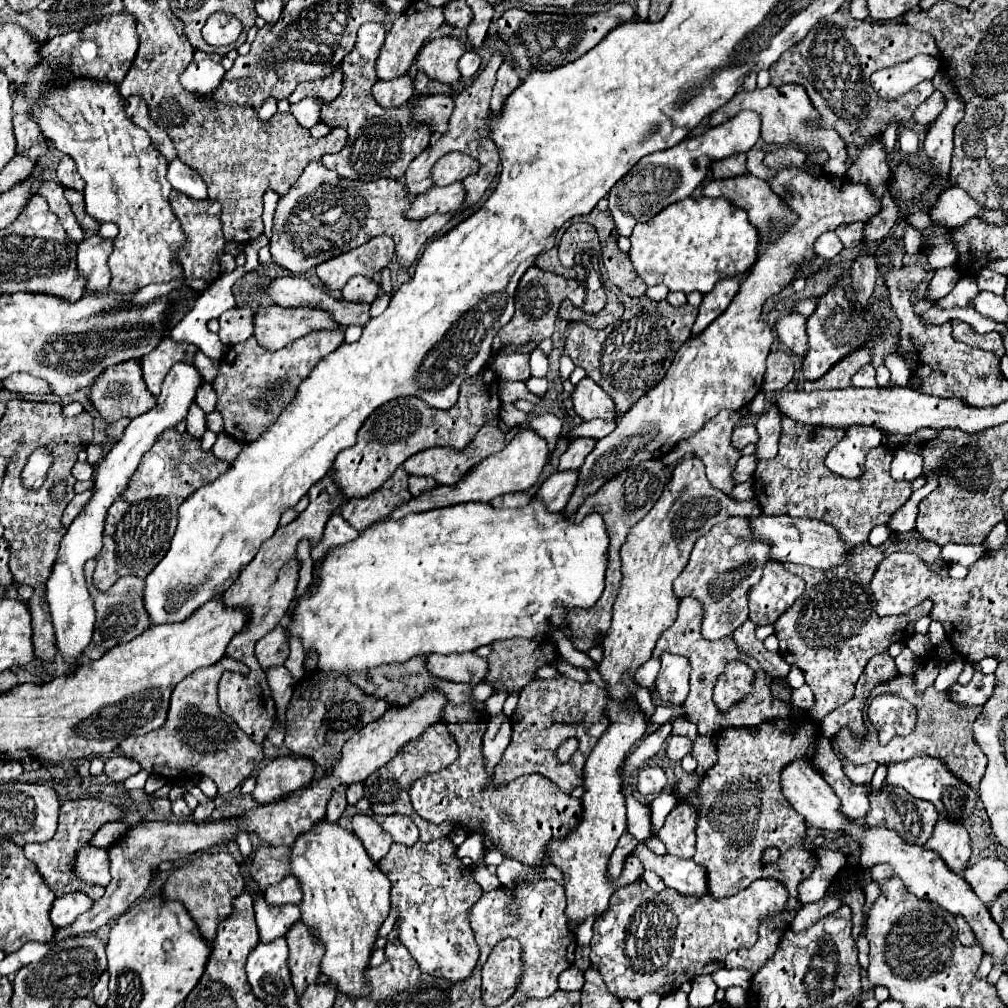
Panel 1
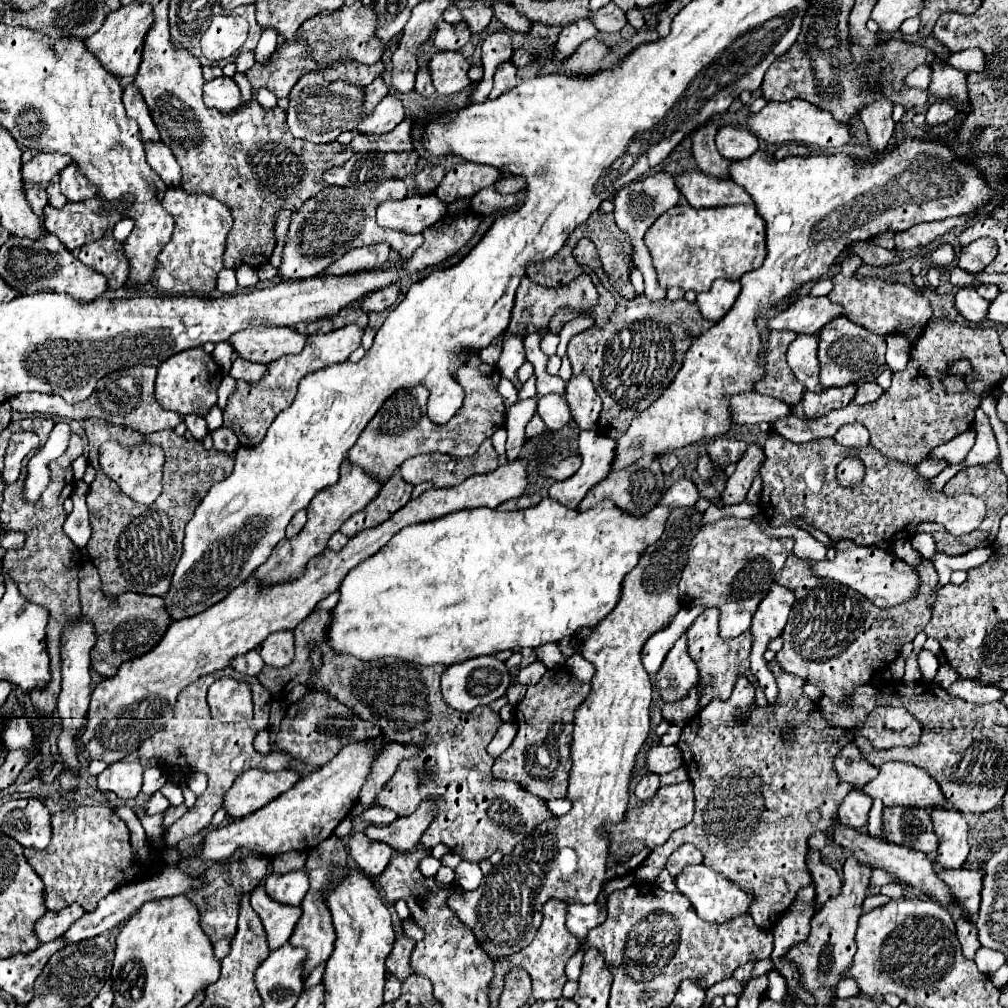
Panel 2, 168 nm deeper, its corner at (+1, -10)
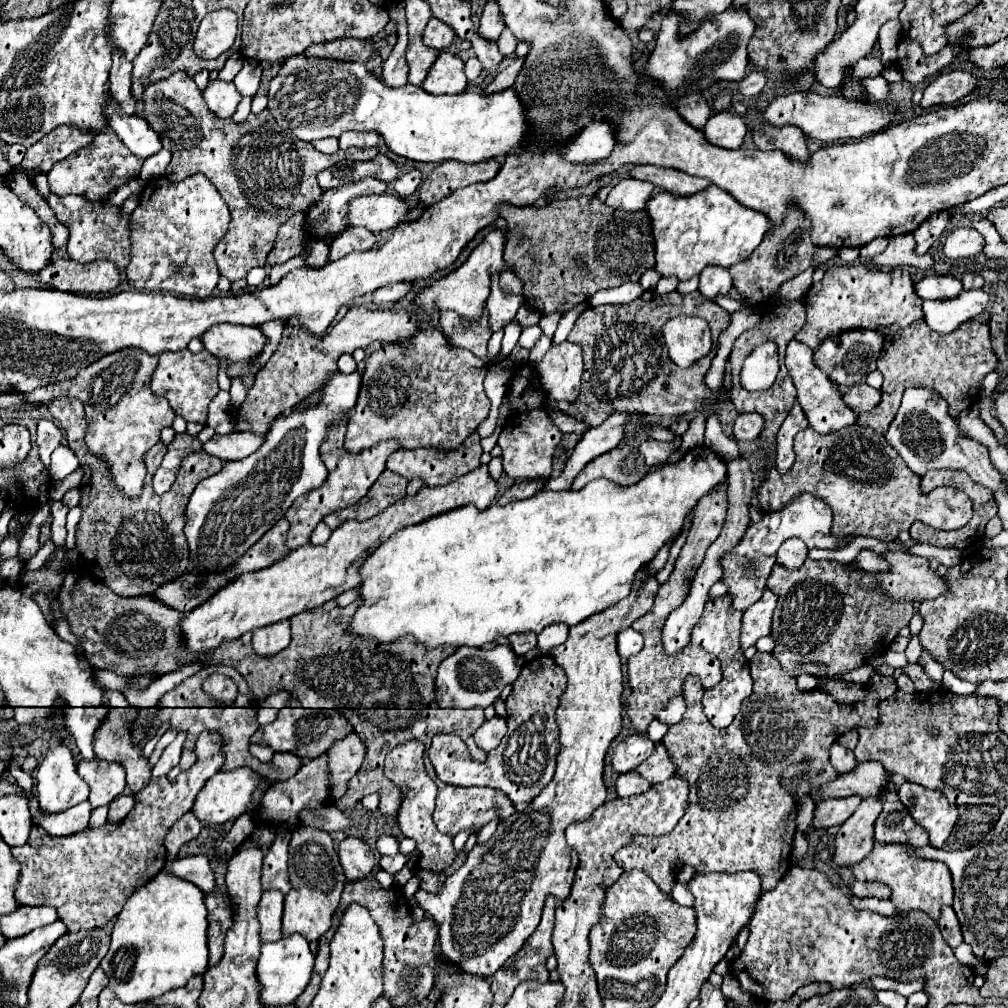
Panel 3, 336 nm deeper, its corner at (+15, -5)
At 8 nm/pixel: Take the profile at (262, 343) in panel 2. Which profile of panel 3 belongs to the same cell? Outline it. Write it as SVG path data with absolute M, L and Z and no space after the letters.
M216 324L200 338L204 348L216 356L230 362L242 362L254 358L262 352L266 338L256 326L238 324Z

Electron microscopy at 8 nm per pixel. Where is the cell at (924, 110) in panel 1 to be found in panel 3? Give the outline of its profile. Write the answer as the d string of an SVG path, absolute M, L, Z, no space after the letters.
M946 70L926 86L920 106L928 108L934 104L954 104L964 96L968 96L976 88L976 84L978 84L978 78L972 72Z

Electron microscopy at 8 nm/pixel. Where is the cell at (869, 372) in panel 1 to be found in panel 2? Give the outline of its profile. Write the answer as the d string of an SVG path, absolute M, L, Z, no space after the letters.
M860 383L860 385L858 385L858 391L856 391L856 397L854 397L854 403L856 403L856 405L872 403L872 401L876 401L882 393L884 393L882 387L878 387L876 383Z

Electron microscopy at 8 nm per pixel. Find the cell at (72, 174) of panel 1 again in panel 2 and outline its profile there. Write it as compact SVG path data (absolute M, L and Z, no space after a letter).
M68 165L60 171L60 187L68 201L86 201L94 195L94 189L90 189L90 183L74 169L74 165Z

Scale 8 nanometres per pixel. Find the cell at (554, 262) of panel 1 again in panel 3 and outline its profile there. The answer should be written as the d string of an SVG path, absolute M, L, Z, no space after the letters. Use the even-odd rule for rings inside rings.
M580 196L552 200L542 208L504 206L502 216L510 230L504 262L524 282L526 304L540 314L564 314L600 288L616 288L628 280L640 282L642 274L656 264L652 222L644 208L638 212L614 210L596 196ZM576 260L582 260L584 268Z

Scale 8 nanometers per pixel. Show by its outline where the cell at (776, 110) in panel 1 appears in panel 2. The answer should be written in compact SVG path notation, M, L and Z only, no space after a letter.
M790 99L784 103L768 101L768 105L764 109L760 109L758 113L748 113L746 123L748 123L748 129L756 137L760 137L772 145L802 143L802 145L816 145L816 147L824 147L824 149L830 149L830 147L838 149L850 141L848 127L840 125L838 121L834 121L834 117L830 113L818 109L816 105L810 105L804 99Z

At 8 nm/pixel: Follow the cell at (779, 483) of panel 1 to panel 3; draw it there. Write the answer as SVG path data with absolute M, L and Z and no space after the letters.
M858 422L852 426L840 428L838 432L830 432L830 434L818 434L808 426L794 438L794 452L796 452L796 462L788 474L780 476L776 472L776 468L772 468L766 476L766 480L760 484L758 502L766 512L780 510L784 504L788 504L788 500L792 496L810 492L810 494L816 494L816 498L822 498L832 508L832 516L834 516L832 532L830 532L832 536L836 536L836 538L868 536L868 538L876 538L876 540L896 540L898 532L908 530L914 520L920 520L938 530L956 530L956 528L962 528L972 518L972 502L962 490L942 486L930 494L922 494L920 478L904 464L904 460L886 442L886 438Z

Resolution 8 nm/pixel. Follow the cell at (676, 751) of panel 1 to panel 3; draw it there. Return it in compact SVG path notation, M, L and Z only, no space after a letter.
M626 736L612 754L612 768L618 774L624 774L628 770L634 770L636 764L640 764L644 758L648 758L654 750L654 742L648 736Z

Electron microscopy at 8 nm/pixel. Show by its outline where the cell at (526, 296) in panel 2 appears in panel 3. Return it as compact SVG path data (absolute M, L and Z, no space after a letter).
M504 270L500 274L500 286L504 292L512 292L512 294L522 294L522 280L512 272L512 270Z

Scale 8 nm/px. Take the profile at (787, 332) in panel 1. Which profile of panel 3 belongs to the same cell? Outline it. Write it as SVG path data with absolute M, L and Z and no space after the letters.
M792 340L786 350L786 368L794 380L794 386L798 390L798 402L808 418L810 428L814 428L818 434L828 434L828 432L836 432L848 424L854 424L856 414L852 412L852 408L848 408L844 404L838 386L820 368L816 368L812 354L814 354L812 348L800 344L798 340Z

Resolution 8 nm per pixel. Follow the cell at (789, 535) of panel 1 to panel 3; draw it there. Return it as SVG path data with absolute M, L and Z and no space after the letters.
M910 552L884 554L892 570L886 574L874 574L880 586L892 594L892 598L904 598L910 602L922 602L938 598L946 592L944 576L928 566L928 560Z

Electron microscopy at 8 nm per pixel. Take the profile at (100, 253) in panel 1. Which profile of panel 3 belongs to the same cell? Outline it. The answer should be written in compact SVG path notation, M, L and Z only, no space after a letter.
M50 192L46 198L56 218L68 226L68 256L80 264L88 264L92 260L112 260L120 272L126 270L130 262L130 232L128 232L128 216L122 214L120 206L108 206L92 200L84 200L84 196L58 196Z

